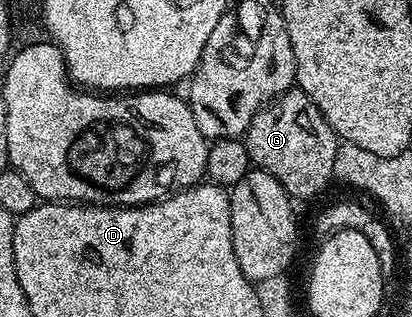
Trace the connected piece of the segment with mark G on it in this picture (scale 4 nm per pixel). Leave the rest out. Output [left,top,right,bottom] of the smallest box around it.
[243,89,339,199]

